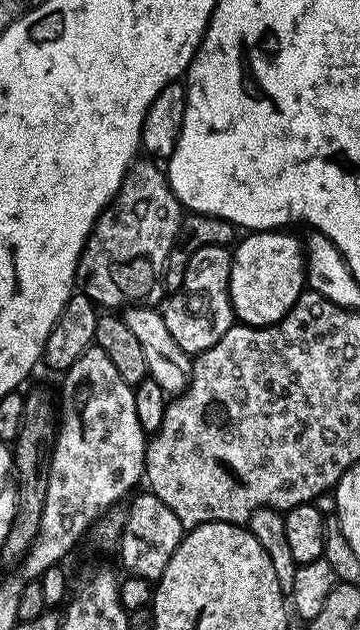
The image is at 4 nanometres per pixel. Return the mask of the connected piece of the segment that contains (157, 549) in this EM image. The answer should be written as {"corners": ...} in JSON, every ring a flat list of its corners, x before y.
{"corners":[[150,492,138,494,130,499,131,507,127,510,123,532,119,536,117,543,119,558,123,561,123,566,127,569,126,573,130,577,158,580,165,572,173,552,179,547,185,528,181,520,173,516,171,509,156,494]]}

